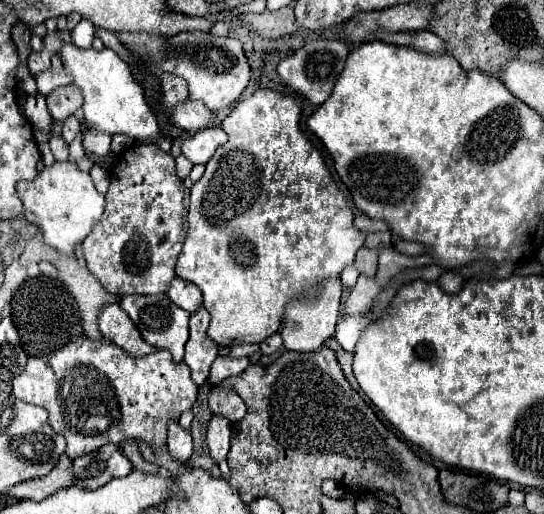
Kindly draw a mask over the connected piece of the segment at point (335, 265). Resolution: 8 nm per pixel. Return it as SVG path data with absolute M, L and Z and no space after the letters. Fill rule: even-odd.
M258 89L222 121L228 141L216 149L206 163L206 173L190 189L188 233L176 261L176 275L202 291L204 307L212 317L208 335L216 345L262 343L274 335L280 329L286 303L312 293L316 283L338 277L364 245L366 233L354 229L354 215L328 171L329 162L304 137L300 117L302 107L296 99L272 89Z

